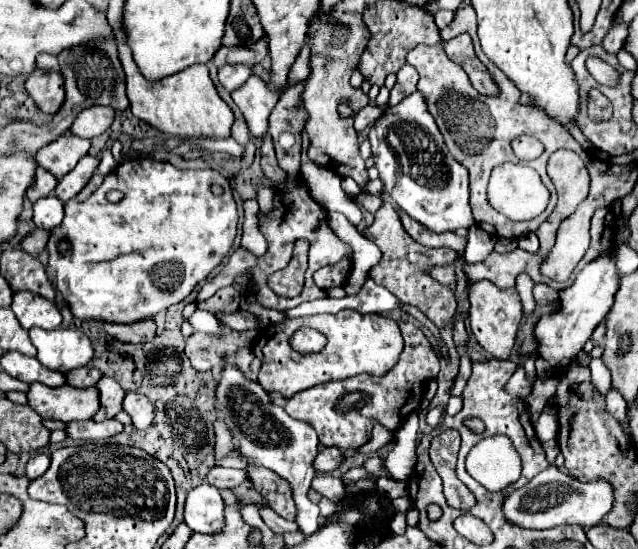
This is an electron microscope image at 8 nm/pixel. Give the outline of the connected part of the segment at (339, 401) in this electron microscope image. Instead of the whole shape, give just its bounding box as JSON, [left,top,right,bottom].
[269,322,439,450]

